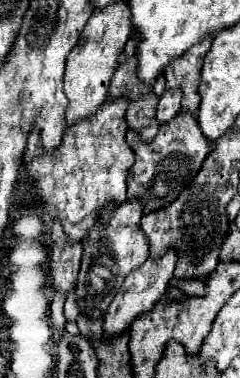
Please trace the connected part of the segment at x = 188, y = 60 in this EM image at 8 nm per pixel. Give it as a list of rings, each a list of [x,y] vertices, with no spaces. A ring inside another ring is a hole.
[[[213,36],[211,38],[203,38],[203,42],[197,42],[195,46],[191,46],[191,50],[187,50],[187,54],[181,54],[179,58],[175,58],[175,62],[171,62],[169,66],[165,66],[165,78],[167,78],[167,88],[181,88],[183,90],[183,102],[181,108],[187,112],[197,112],[199,106],[199,82],[201,82],[201,68],[203,68],[203,58],[207,54],[207,50],[211,48]]]

